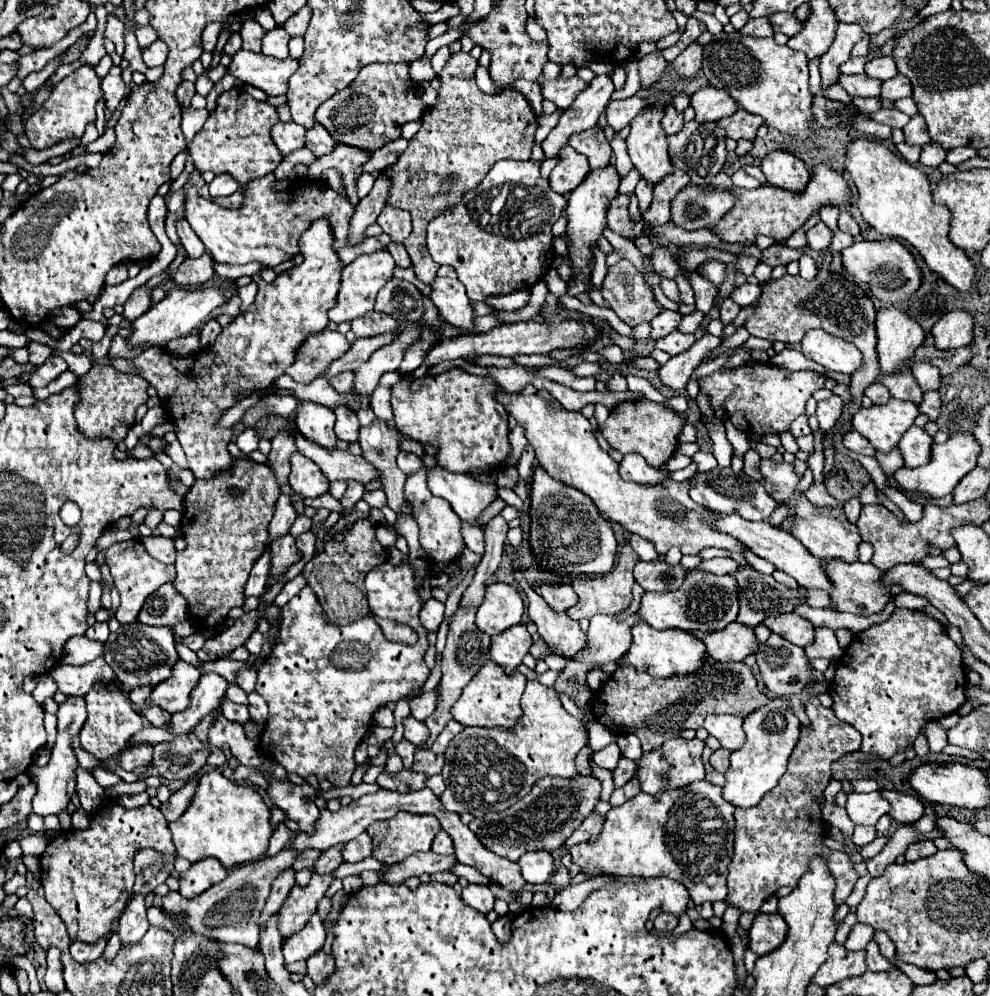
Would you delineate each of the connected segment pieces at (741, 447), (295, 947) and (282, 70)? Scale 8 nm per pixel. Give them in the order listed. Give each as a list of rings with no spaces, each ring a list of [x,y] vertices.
[[[729,420],[724,422],[726,437],[732,444],[734,456],[732,458],[731,468],[735,472],[740,472],[743,469],[744,454],[750,450],[750,443],[748,441],[747,433],[743,432],[732,425]]]
[[[318,914],[310,918],[310,922],[294,934],[294,938],[284,942],[284,960],[286,962],[298,962],[298,960],[308,960],[312,954],[316,954],[326,940],[326,930]]]
[[[240,50],[232,56],[228,72],[242,80],[244,84],[256,86],[268,96],[284,96],[288,92],[288,78],[296,70],[296,60],[278,60],[266,54],[254,54]]]

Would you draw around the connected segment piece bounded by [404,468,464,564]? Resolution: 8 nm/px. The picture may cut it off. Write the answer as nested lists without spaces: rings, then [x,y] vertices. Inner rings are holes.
[[[426,468],[418,470],[418,474],[408,476],[404,494],[406,494],[406,500],[414,508],[414,518],[420,526],[420,544],[426,550],[428,560],[430,562],[446,562],[446,564],[454,562],[464,550],[464,542],[460,536],[460,518],[454,514],[454,510],[450,510],[450,506],[444,498],[436,498],[430,494],[430,490],[426,486]]]

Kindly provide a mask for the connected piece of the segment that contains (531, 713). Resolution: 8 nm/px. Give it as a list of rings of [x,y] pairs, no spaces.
[[[528,680],[522,694],[522,718],[514,730],[502,728],[464,728],[446,748],[442,778],[446,784],[440,796],[446,810],[470,812],[482,818],[488,812],[502,812],[524,798],[532,784],[542,776],[574,776],[576,754],[588,744],[584,726],[570,716],[554,690]]]

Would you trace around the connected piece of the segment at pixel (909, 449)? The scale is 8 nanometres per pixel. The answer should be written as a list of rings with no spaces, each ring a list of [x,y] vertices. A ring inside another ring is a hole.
[[[912,426],[898,444],[902,450],[902,456],[904,456],[904,464],[908,468],[916,468],[916,466],[930,462],[932,444],[934,444],[934,438],[924,428]]]

